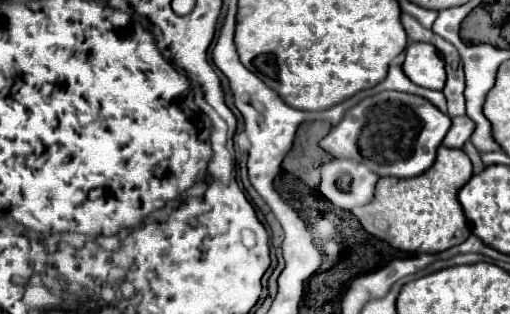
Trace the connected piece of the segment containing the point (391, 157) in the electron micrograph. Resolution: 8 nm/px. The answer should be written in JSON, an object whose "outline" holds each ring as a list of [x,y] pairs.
{"outline":[[[381,91],[359,101],[327,137],[321,147],[333,157],[349,157],[365,163],[379,177],[417,177],[425,173],[441,147],[445,133],[449,133],[451,119],[441,113],[431,101],[411,93]]]}

